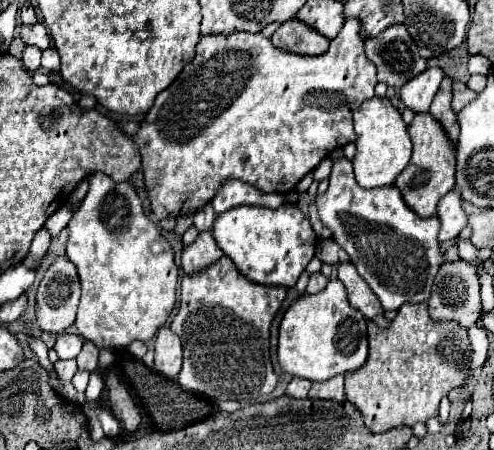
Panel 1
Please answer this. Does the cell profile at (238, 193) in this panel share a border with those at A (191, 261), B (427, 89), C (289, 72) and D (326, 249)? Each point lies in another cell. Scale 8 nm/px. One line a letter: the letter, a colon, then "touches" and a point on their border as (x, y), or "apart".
A: apart
B: apart
C: touches (248, 184)
D: apart

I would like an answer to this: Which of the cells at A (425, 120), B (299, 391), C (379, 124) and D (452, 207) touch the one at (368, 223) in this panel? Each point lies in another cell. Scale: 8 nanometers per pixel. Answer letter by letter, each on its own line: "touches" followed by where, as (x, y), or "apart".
A: touches (408, 205)
B: apart
C: touches (363, 186)
D: touches (439, 228)

